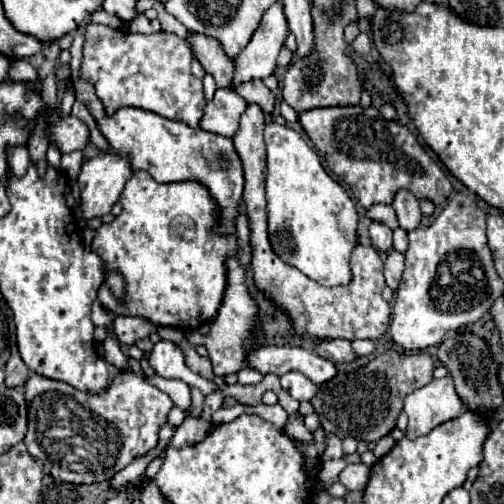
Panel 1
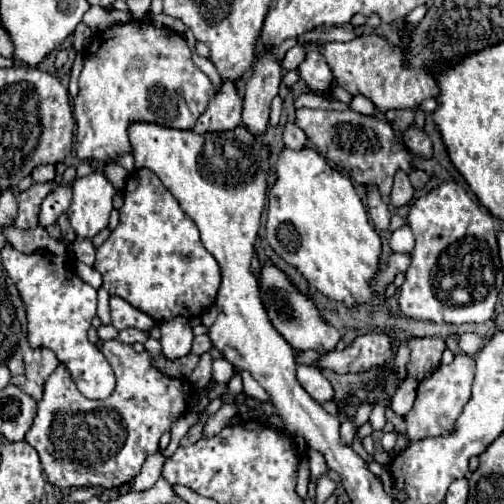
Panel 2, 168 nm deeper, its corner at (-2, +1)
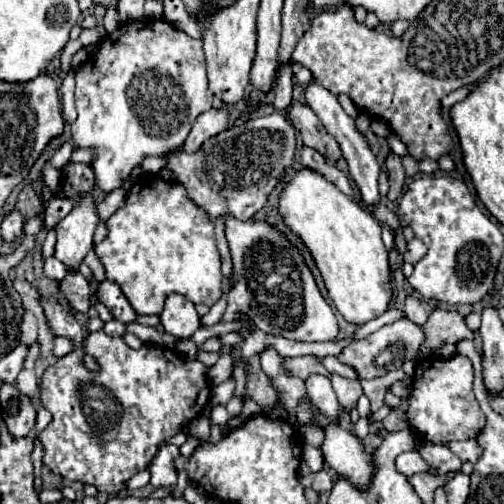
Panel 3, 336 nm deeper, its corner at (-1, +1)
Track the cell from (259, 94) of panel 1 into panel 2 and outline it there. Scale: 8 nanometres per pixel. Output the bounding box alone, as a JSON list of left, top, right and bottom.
[283,122,309,150]

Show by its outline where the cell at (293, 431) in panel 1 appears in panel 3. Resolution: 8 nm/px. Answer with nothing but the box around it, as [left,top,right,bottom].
[312,470,332,492]

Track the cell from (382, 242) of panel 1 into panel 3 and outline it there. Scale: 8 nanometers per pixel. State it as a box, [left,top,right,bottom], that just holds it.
[306,80,380,206]

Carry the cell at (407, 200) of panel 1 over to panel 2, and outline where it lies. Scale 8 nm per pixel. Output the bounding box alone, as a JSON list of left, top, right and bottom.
[391,170,413,206]

